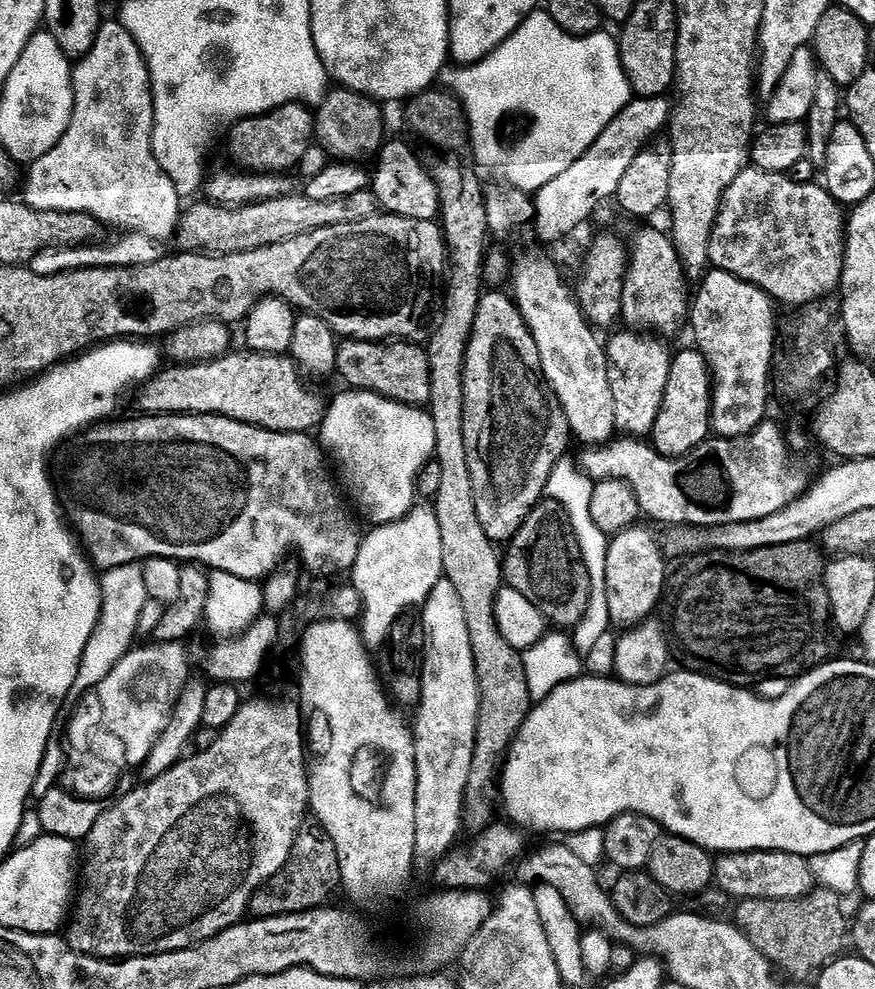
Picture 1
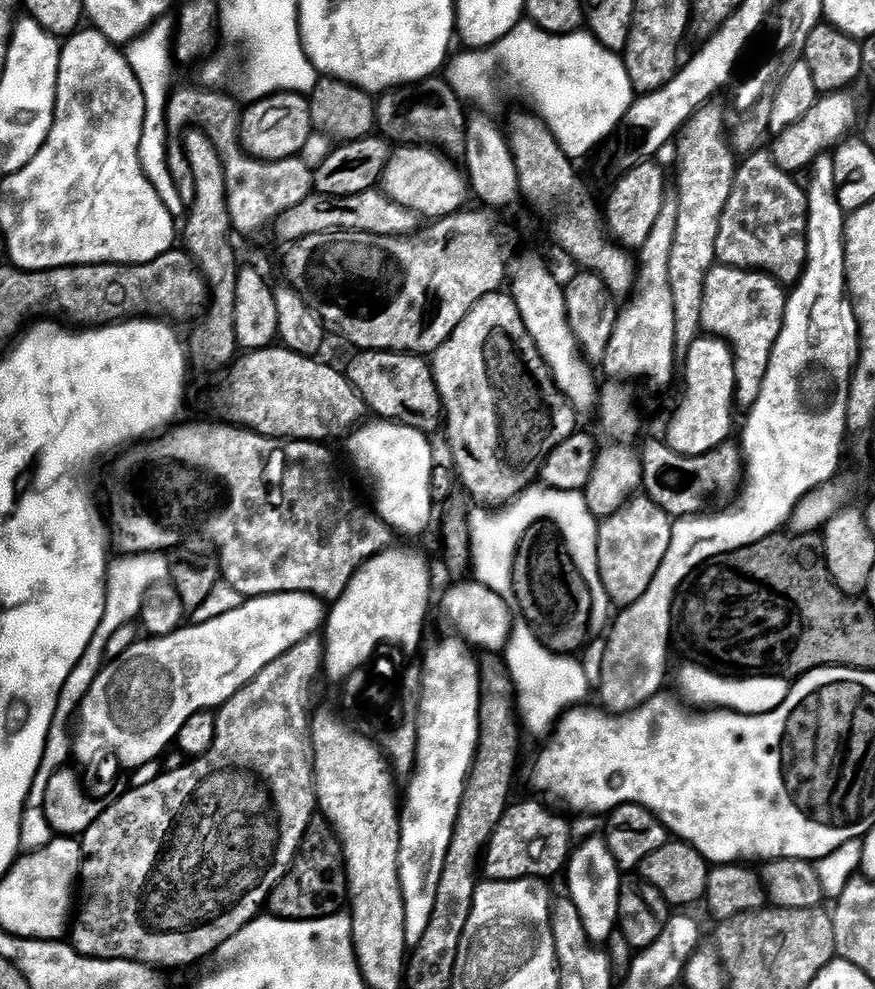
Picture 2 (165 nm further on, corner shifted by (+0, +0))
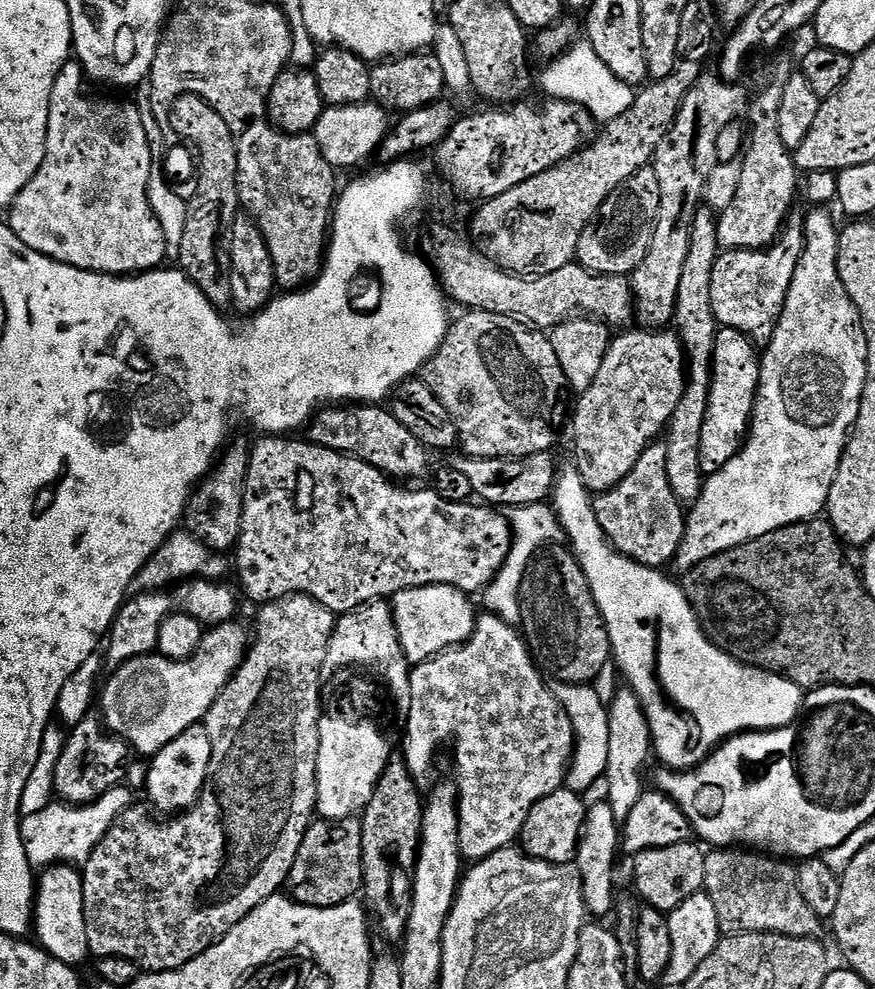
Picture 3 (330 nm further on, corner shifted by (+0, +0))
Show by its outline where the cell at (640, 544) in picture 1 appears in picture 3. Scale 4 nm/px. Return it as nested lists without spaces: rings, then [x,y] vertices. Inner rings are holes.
[[[653,442],[638,458],[638,466],[630,470],[618,484],[595,497],[594,507],[598,526],[606,538],[623,556],[637,560],[648,568],[663,569],[676,559],[676,551],[684,537],[686,508],[670,486],[670,474],[666,474],[667,443]]]

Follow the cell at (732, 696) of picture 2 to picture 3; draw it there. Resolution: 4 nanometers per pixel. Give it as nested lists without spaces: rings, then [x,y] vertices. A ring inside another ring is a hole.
[[[568,466],[565,472],[563,469],[556,477],[554,509],[563,535],[590,582],[604,625],[608,627],[614,664],[624,671],[627,687],[635,692],[644,707],[644,716],[652,731],[652,746],[655,755],[660,755],[666,763],[663,765],[672,770],[691,770],[707,760],[724,741],[742,732],[766,732],[770,728],[787,728],[797,723],[796,715],[801,715],[804,707],[805,693],[801,688],[785,676],[775,676],[735,660],[710,639],[677,581],[675,584],[670,577],[663,576],[663,571],[648,568],[618,552],[606,538],[602,526],[598,526],[593,497],[574,466]]]

